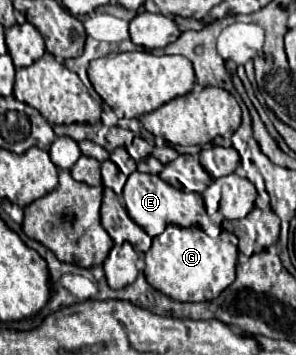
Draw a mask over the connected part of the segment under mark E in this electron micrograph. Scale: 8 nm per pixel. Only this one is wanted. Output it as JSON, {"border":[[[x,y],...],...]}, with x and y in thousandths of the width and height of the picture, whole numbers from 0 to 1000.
{"border":[[[449,485],[429,501],[412,541],[416,575],[443,608],[443,620],[476,637],[510,670],[544,659],[557,648],[557,637],[591,631],[591,637],[672,637],[672,642],[699,642],[713,631],[699,597],[693,597],[693,575],[679,546],[632,546],[611,541],[571,518],[557,518],[557,507],[544,507],[537,496],[517,490],[476,490],[476,485]]]}

